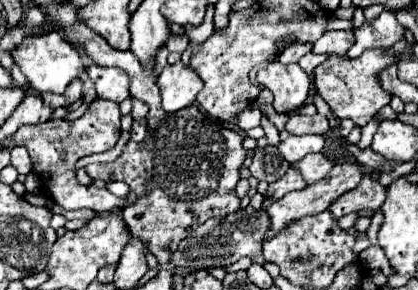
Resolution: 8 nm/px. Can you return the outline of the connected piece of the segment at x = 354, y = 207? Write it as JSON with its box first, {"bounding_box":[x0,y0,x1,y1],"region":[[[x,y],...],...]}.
{"bounding_box":[330,171,388,219],"region":[[[366,171],[362,181],[358,183],[358,187],[354,187],[346,195],[338,197],[330,205],[330,211],[334,213],[336,219],[340,219],[346,213],[362,211],[362,209],[374,209],[376,211],[382,207],[382,203],[386,199],[386,191],[388,191],[388,187],[384,187],[378,177],[372,177],[372,173]]]}

